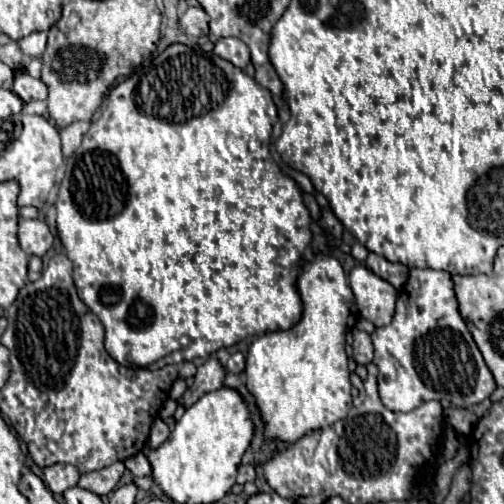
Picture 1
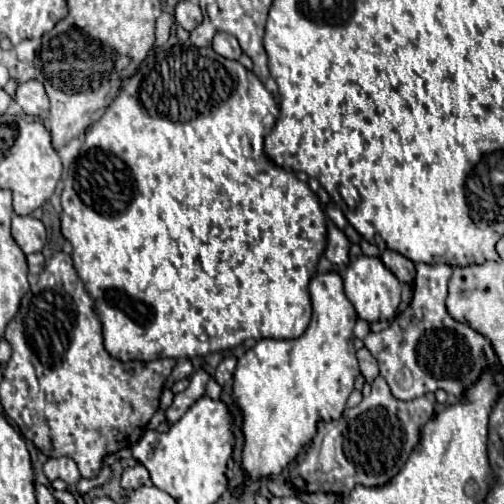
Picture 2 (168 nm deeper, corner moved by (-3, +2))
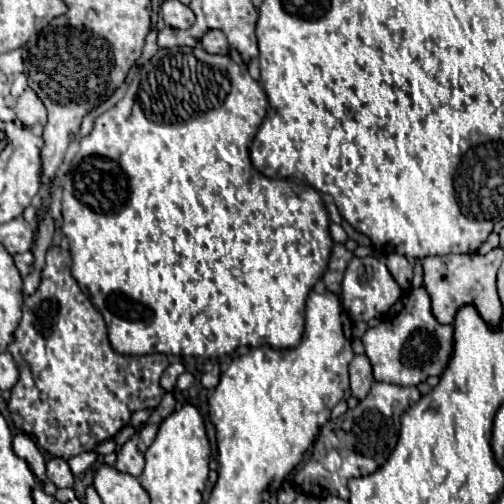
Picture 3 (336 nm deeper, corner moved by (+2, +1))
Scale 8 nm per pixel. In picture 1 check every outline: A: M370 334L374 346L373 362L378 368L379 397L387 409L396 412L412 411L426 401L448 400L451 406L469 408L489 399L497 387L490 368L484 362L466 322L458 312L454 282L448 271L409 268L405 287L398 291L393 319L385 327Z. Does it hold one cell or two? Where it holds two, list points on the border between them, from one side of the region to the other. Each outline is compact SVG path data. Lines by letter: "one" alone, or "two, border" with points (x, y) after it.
A: one

